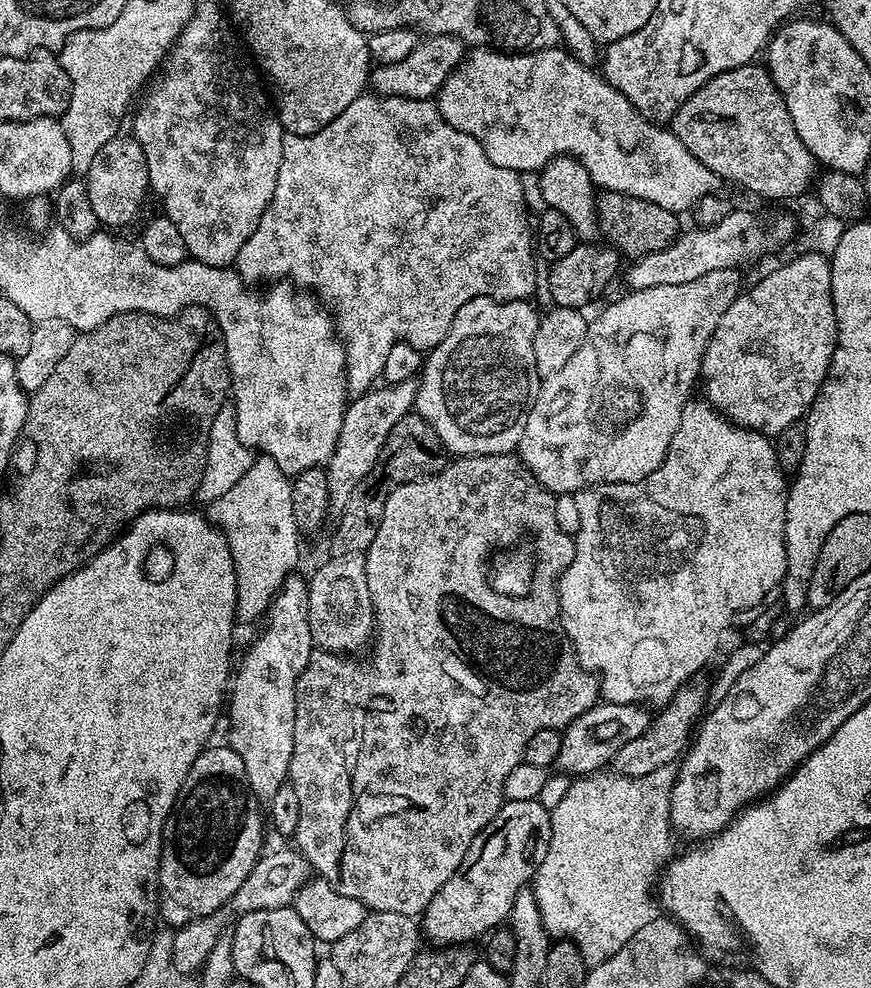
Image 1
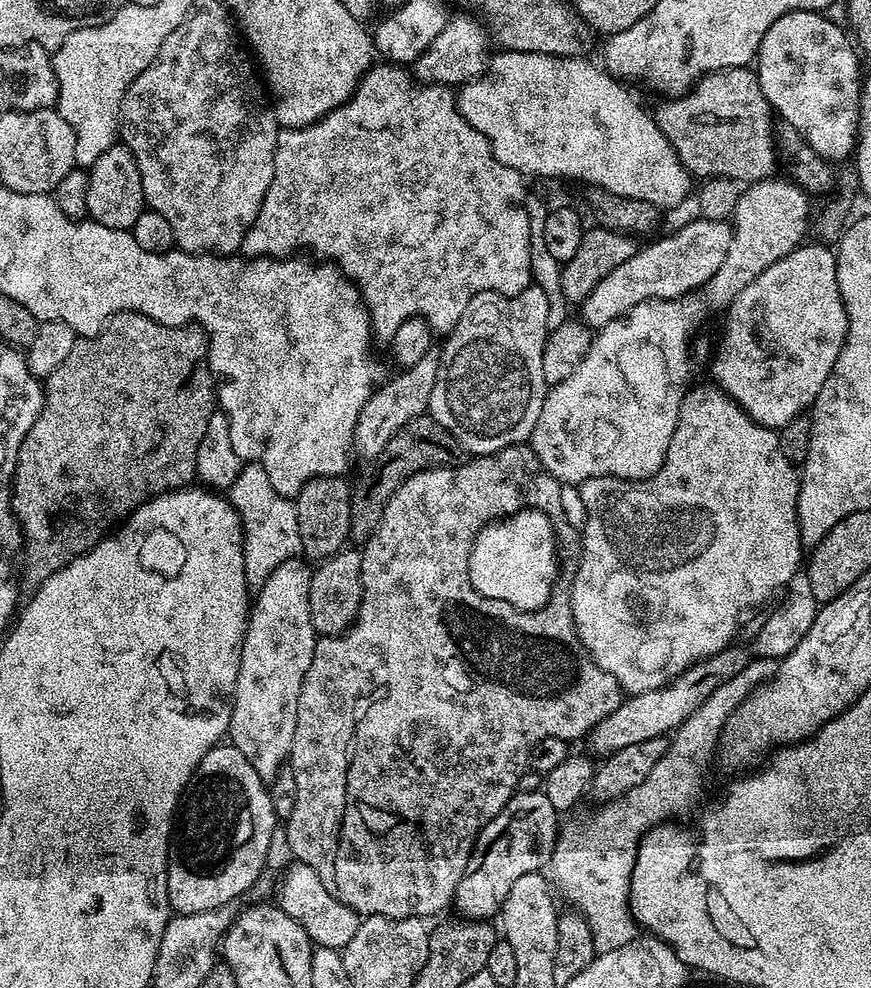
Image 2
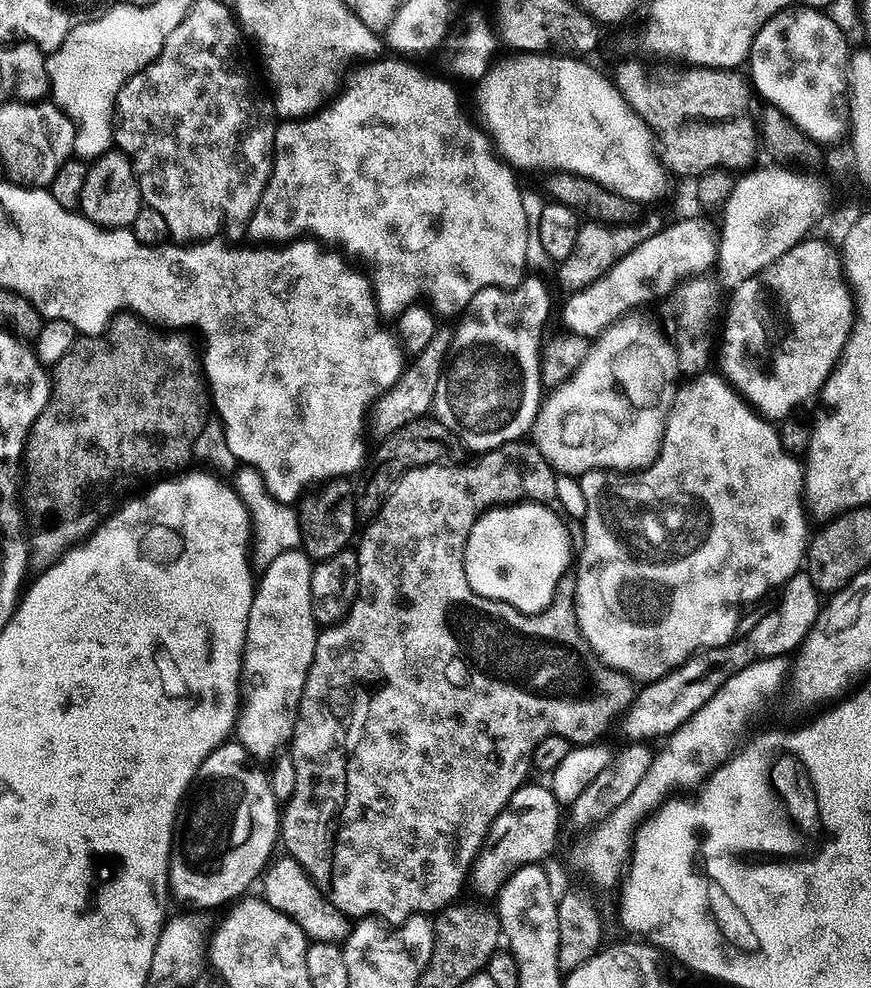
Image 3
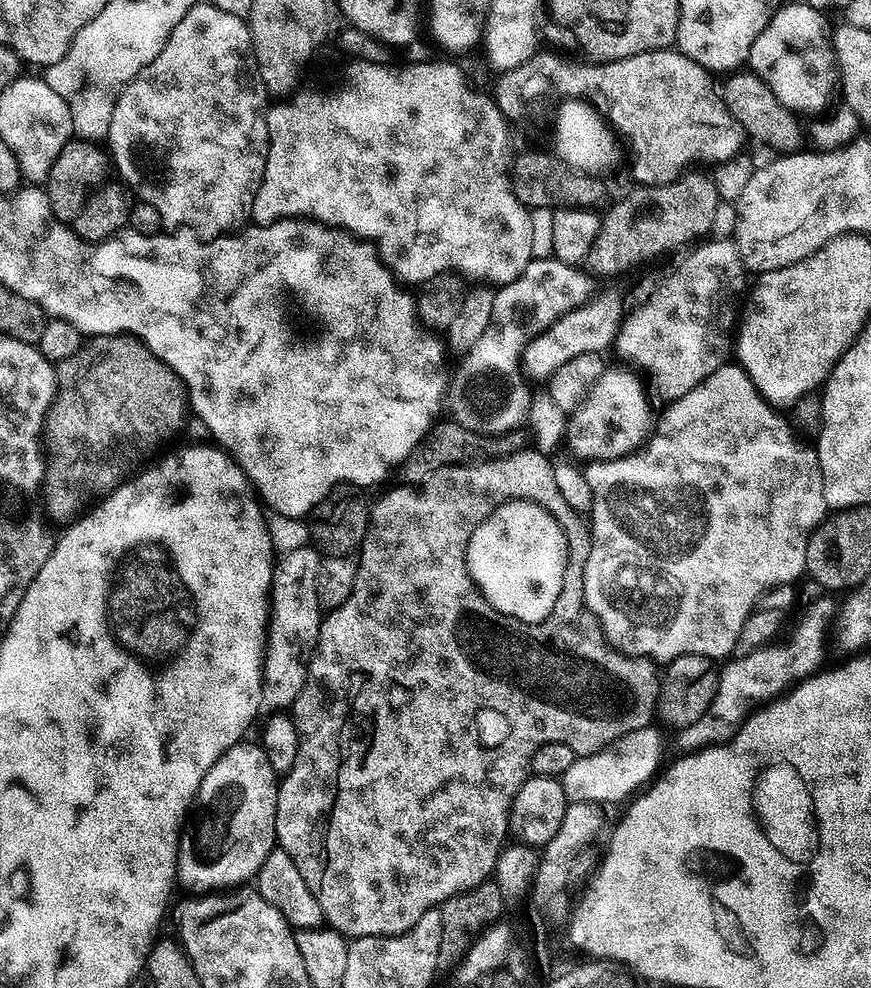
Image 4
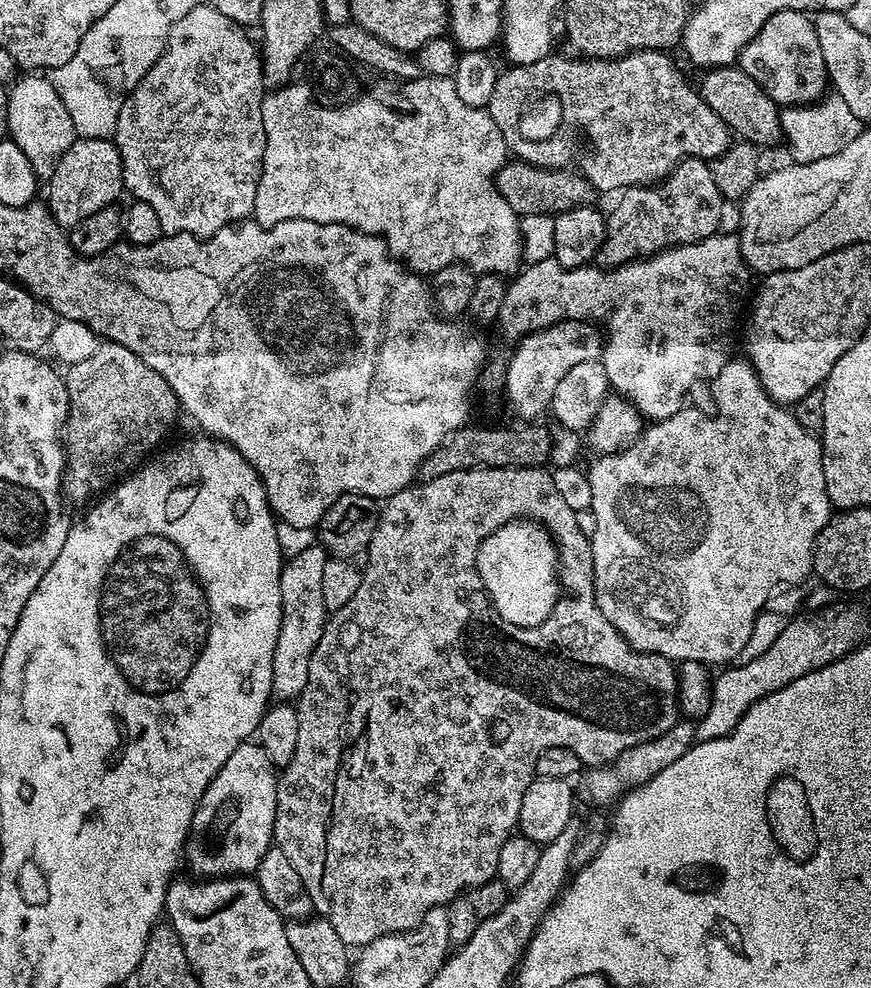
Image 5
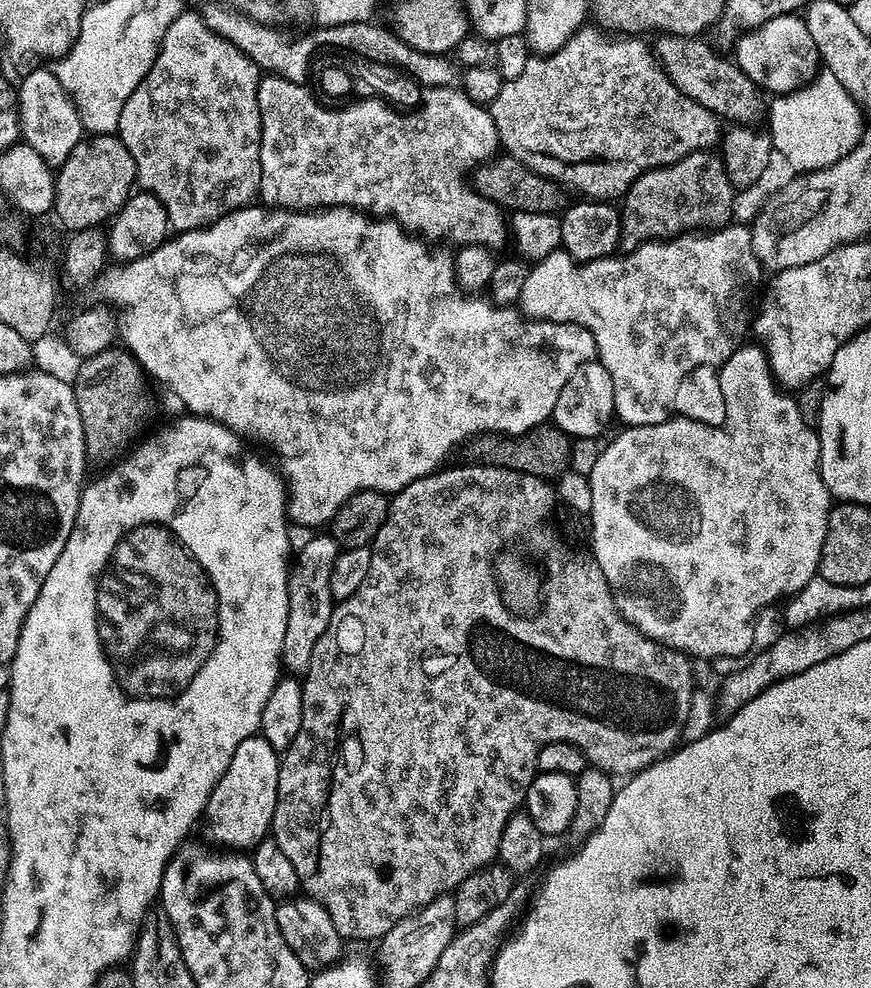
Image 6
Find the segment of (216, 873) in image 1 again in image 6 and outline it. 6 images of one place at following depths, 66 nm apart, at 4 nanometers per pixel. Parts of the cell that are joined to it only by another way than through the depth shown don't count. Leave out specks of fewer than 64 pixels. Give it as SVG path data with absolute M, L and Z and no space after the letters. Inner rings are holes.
M260 734L238 742L238 750L234 750L226 774L222 774L214 786L202 817L203 823L208 823L209 838L221 844L224 847L221 849L251 850L269 835L278 794L280 762L278 752Z

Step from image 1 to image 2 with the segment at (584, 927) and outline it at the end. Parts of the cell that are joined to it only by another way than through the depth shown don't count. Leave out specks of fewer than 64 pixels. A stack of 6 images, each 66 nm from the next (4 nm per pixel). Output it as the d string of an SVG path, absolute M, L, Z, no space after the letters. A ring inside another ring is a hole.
M763 658L753 659L730 682L722 682L690 718L686 718L675 729L671 737L668 753L662 757L646 774L646 782L638 782L634 790L630 790L624 796L617 796L609 799L593 816L585 818L581 824L566 823L559 829L559 836L553 848L550 861L550 880L558 893L559 899L564 900L566 905L571 906L580 915L584 916L593 934L593 946L597 953L618 950L626 946L630 941L637 939L638 925L636 919L632 917L632 909L628 895L632 885L632 871L635 868L636 855L640 849L640 842L650 829L657 827L669 819L668 816L696 787L700 784L700 779L704 776L704 771L708 768L708 763L712 760L712 755L718 752L718 745L722 740L722 733L732 715L736 713L736 708L751 694L756 687L769 680L772 673L776 671L777 661Z

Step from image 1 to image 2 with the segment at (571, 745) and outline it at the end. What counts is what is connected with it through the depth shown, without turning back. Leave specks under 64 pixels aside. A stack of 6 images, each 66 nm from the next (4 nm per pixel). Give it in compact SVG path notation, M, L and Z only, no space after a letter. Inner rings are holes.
M726 647L718 654L696 661L682 675L658 690L650 690L637 696L629 695L621 699L618 710L602 718L602 722L598 722L598 726L594 726L588 733L586 744L597 752L597 757L603 758L626 746L634 746L650 738L668 736L679 728L682 721L690 718L690 714L694 714L694 710L698 710L698 706L702 706L702 702L706 702L706 698L710 698L710 694L714 694L714 690L718 690L722 682L730 682L734 674L741 672L750 663L747 650L736 647Z

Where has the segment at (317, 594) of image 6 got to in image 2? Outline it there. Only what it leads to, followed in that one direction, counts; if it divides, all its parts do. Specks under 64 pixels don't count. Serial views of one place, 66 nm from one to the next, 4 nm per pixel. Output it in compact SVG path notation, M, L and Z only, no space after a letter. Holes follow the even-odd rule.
M303 559L282 562L255 593L248 613L248 626L240 647L240 665L236 688L232 691L232 717L228 723L227 739L233 748L246 754L246 762L254 766L258 778L266 782L276 779L280 769L289 763L294 742L294 726L298 722L298 694L314 658L318 633L310 622L310 582L313 569Z

